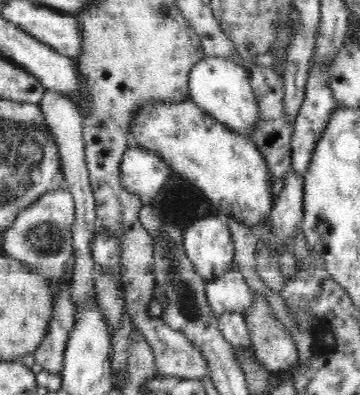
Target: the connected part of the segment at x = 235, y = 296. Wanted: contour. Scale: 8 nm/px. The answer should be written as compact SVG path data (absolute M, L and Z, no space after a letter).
M228 271L223 277L206 285L208 305L219 321L220 317L228 311L243 312L253 304L257 295L242 277L232 271Z

